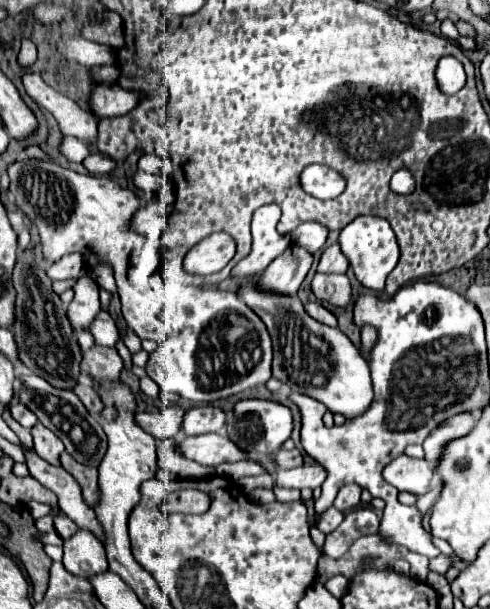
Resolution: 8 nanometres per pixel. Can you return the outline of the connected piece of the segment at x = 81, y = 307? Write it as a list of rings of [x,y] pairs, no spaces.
[[[81,276],[77,280],[77,284],[73,286],[73,290],[75,290],[75,298],[67,310],[69,320],[71,320],[75,330],[89,328],[95,314],[101,310],[97,282],[91,276]]]

